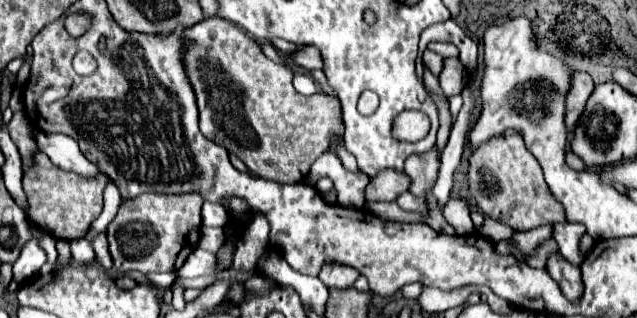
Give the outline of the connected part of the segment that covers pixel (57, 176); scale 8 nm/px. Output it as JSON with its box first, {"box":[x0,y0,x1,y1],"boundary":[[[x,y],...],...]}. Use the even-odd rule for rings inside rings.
{"box":[22,152,110,240],"boundary":[[[42,152],[36,154],[36,166],[30,168],[28,174],[22,178],[24,192],[30,202],[28,218],[38,222],[38,228],[42,228],[46,234],[58,238],[58,240],[76,240],[86,234],[90,224],[98,218],[102,212],[104,200],[102,192],[110,178],[104,172],[98,172],[92,178],[80,176],[76,172],[66,172],[50,162],[50,158]]]}

